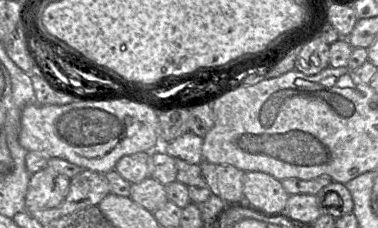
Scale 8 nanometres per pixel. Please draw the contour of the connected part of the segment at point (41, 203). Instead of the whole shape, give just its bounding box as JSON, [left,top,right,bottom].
[26,168,71,211]

